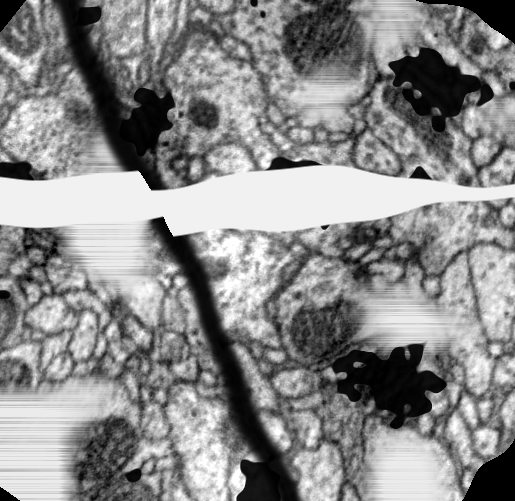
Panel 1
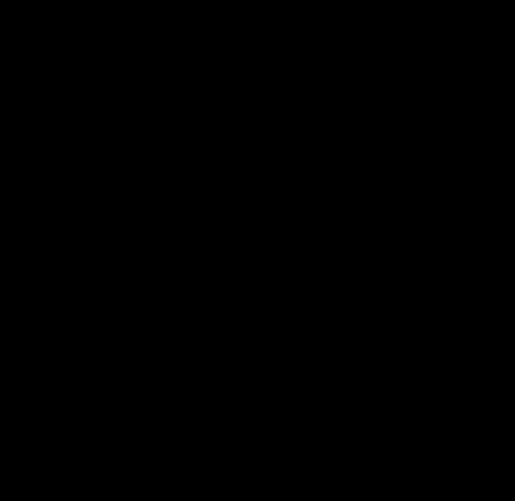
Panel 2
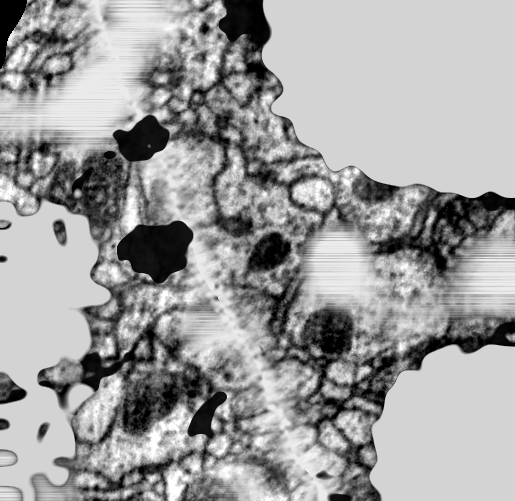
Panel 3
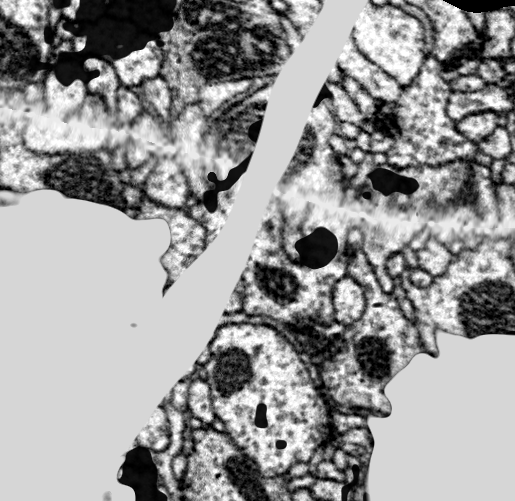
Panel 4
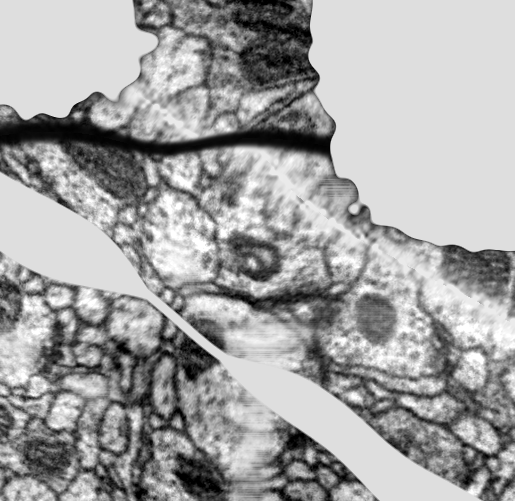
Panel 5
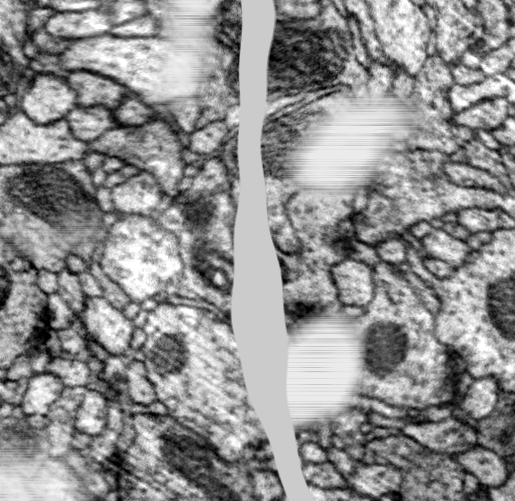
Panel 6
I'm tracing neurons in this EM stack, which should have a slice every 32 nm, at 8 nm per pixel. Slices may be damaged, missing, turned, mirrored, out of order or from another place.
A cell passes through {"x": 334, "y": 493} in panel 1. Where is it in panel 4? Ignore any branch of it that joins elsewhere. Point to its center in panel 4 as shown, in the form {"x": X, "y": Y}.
{"x": 135, "y": 57}

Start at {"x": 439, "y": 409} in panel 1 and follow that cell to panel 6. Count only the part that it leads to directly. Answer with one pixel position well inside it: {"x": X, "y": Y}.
{"x": 300, "y": 3}

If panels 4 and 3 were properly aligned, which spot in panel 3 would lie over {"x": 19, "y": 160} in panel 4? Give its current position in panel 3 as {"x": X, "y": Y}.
{"x": 105, "y": 454}

